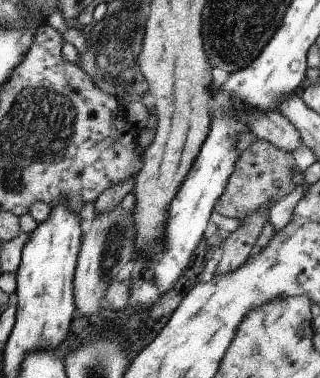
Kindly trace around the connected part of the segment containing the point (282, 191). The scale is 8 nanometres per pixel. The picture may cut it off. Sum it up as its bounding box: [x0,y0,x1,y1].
[215,139,298,220]

